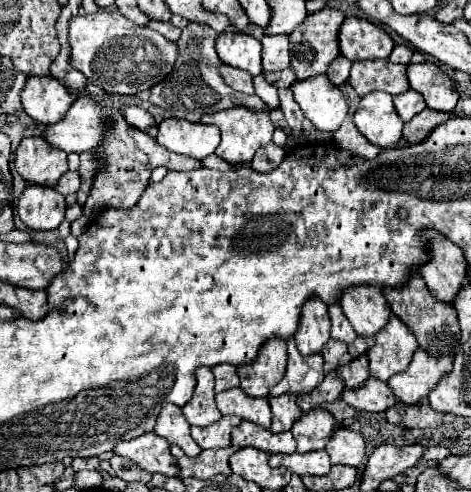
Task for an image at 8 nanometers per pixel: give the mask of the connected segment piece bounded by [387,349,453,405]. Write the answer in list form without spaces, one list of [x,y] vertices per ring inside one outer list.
[[[417,349],[413,355],[413,361],[407,371],[393,375],[389,379],[389,387],[395,393],[395,397],[405,405],[417,405],[423,397],[433,391],[433,387],[449,375],[453,367],[453,357],[433,357],[423,349]]]

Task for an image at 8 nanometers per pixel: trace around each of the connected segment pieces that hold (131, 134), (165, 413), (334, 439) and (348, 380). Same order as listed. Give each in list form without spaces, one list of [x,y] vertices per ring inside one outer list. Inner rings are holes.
[[[105,107],[105,115],[113,115],[113,131],[109,131],[109,135],[101,139],[99,147],[95,147],[95,157],[101,167],[91,185],[89,199],[83,205],[83,215],[89,221],[95,219],[95,215],[99,211],[105,211],[107,207],[115,209],[133,207],[133,203],[137,203],[137,199],[143,195],[143,189],[149,185],[149,177],[155,167],[167,167],[169,171],[189,171],[201,167],[197,159],[189,159],[185,155],[173,155],[171,151],[165,151],[165,147],[161,147],[153,137],[125,123],[125,117],[121,115],[119,109]]]
[[[165,403],[155,425],[155,433],[165,437],[169,443],[179,445],[187,457],[197,457],[201,453],[201,447],[193,441],[189,435],[189,423],[185,421],[181,407],[173,403]]]
[[[337,429],[331,435],[325,449],[327,449],[333,465],[341,463],[341,465],[359,467],[365,457],[365,439],[363,439],[363,435],[359,435],[355,431]]]
[[[361,355],[359,359],[353,359],[347,367],[341,367],[337,371],[337,375],[343,379],[343,383],[349,389],[357,389],[361,387],[361,383],[365,383],[365,379],[369,379],[369,367],[367,367],[367,355]]]

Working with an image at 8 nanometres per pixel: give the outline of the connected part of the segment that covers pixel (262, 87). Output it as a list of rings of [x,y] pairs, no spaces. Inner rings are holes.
[[[263,75],[255,77],[255,91],[257,95],[267,103],[269,109],[277,109],[279,107],[279,97],[277,97],[277,89],[273,85],[269,85]]]

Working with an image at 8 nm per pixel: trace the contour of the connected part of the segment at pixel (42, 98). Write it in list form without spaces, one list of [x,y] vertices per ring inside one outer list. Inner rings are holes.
[[[31,75],[21,91],[23,111],[37,123],[57,123],[65,117],[73,99],[63,83],[49,75]]]

